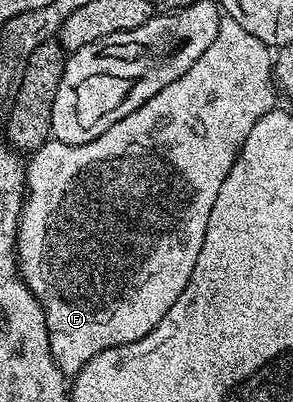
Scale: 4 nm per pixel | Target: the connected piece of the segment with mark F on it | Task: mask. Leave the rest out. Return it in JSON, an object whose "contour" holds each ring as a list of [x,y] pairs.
{"contour":[[[229,17],[219,18],[216,41],[204,49],[204,57],[184,73],[172,85],[168,85],[156,97],[152,97],[140,109],[128,113],[116,125],[112,125],[100,137],[88,141],[86,145],[72,145],[68,148],[70,155],[82,155],[89,151],[102,151],[99,155],[90,155],[79,163],[74,163],[66,172],[50,171],[49,150],[39,149],[33,152],[26,169],[26,186],[28,196],[22,208],[22,217],[18,220],[16,236],[16,259],[20,264],[20,278],[29,287],[31,294],[42,305],[46,315],[46,328],[50,338],[50,356],[57,361],[63,375],[77,375],[83,365],[94,355],[108,350],[110,347],[122,347],[125,343],[134,343],[137,339],[149,333],[174,303],[184,293],[188,281],[192,277],[192,269],[196,265],[196,257],[200,257],[200,249],[204,245],[204,233],[208,229],[208,217],[212,213],[212,205],[216,205],[216,193],[220,193],[220,185],[224,185],[224,177],[234,164],[234,158],[241,151],[248,133],[252,133],[252,125],[269,111],[275,110],[274,91],[276,83],[272,78],[272,51],[264,41],[252,37],[236,21]]]}

